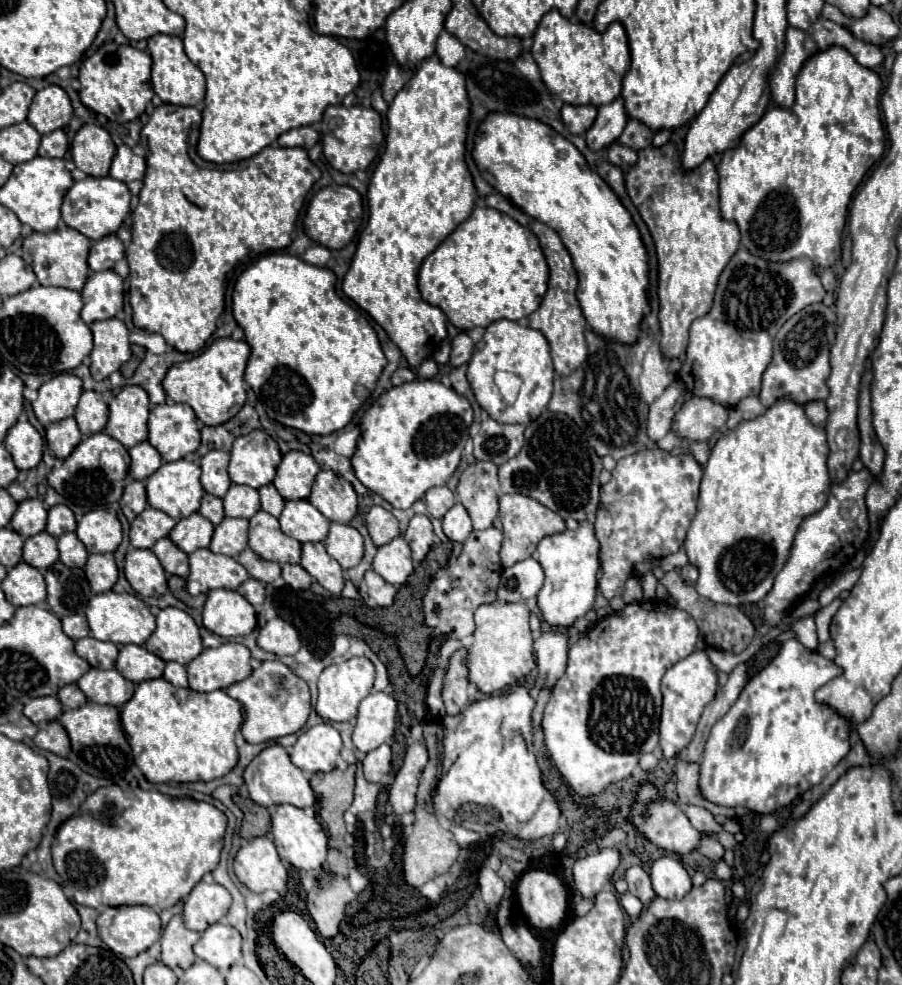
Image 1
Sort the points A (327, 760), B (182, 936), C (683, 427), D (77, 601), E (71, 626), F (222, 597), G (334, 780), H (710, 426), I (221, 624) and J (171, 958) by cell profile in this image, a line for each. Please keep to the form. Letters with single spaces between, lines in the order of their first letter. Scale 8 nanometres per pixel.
A
B J
C H
D
E
F I
G

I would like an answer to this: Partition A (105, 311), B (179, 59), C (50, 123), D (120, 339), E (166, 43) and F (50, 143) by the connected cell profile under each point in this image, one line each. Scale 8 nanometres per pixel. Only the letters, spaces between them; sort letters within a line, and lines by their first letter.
A
B E
C
D
F

